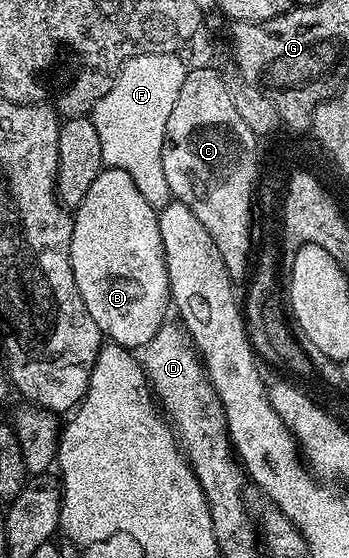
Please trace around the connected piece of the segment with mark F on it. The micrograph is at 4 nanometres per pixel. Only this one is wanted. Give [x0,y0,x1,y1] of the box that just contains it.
[89,52,189,210]

